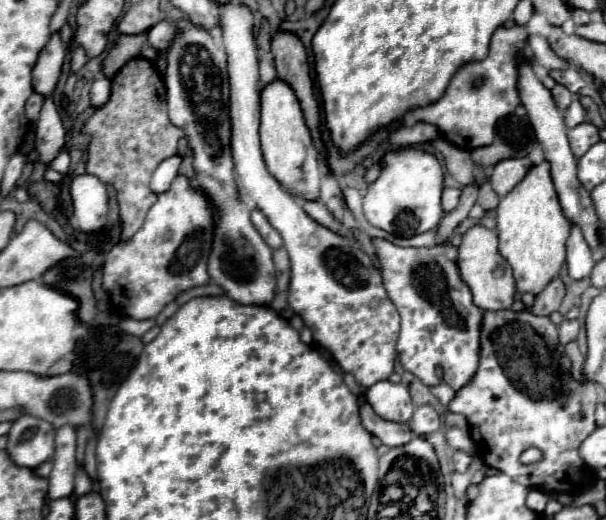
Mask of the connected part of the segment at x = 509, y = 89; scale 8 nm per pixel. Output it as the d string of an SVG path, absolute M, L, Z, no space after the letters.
M500 26L492 36L492 52L486 56L486 60L470 62L462 66L454 74L446 94L438 102L412 110L414 120L436 126L444 140L448 140L450 144L462 150L470 152L474 148L488 146L494 140L496 122L502 116L512 114L520 104L516 90L516 80L518 80L516 60L524 54L526 40L528 34L524 26L512 26L512 28Z

